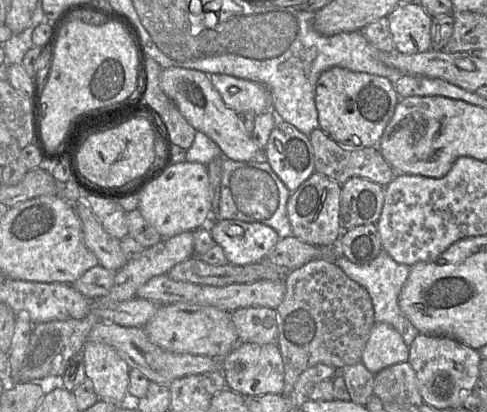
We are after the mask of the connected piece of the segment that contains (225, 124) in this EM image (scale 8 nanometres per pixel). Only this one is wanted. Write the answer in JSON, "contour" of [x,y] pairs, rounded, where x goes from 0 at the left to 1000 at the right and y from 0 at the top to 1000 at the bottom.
{"contour":[[[337,165],[331,175],[331,214],[402,318],[421,323],[446,347],[460,381],[483,391],[540,386],[542,364],[499,316],[489,274],[458,245],[429,182],[400,167]]]}

